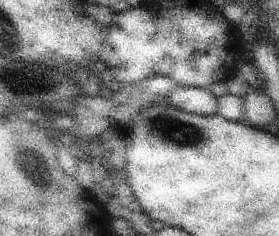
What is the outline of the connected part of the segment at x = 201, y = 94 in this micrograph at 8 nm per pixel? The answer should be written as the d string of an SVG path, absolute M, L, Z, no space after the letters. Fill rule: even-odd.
M175 85L167 103L173 105L175 109L181 109L191 115L201 115L201 117L213 117L219 113L219 101L209 89Z

